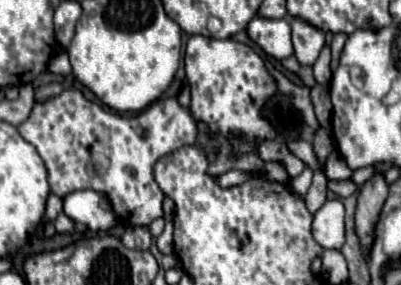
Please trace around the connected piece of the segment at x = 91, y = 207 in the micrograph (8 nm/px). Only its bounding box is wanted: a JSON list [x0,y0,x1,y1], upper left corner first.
[62,190,118,230]

